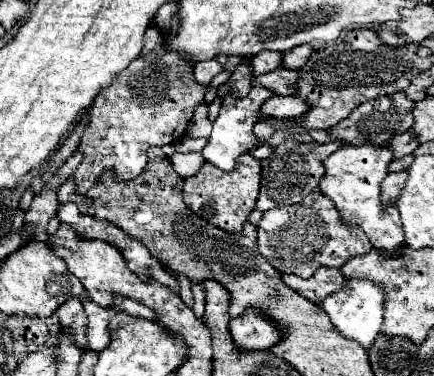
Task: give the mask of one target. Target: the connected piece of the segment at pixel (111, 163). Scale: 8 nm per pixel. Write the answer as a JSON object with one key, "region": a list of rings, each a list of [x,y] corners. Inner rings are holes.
{"region":[[[151,23],[145,33],[141,55],[121,71],[121,77],[117,77],[109,89],[97,95],[97,101],[93,101],[89,109],[91,119],[79,143],[83,161],[71,175],[79,193],[87,193],[107,169],[121,181],[137,177],[145,169],[149,147],[177,143],[185,135],[193,111],[203,101],[207,87],[195,81],[191,61],[181,61],[177,53],[165,53],[161,45],[165,45],[165,35]]]}

